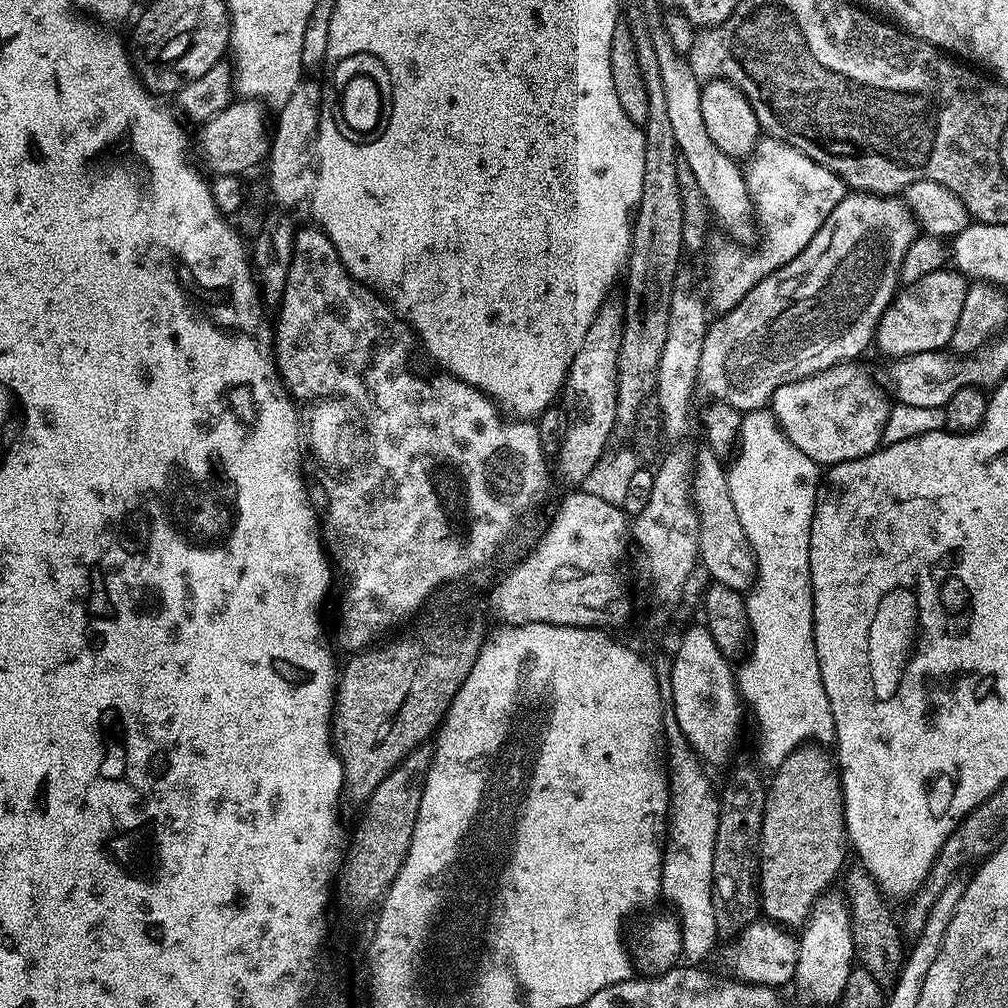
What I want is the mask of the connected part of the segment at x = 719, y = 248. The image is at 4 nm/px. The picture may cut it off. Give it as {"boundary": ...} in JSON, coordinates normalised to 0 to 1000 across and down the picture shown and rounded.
{"boundary":[[[759,134],[750,140],[749,146],[737,164],[738,181],[742,186],[742,195],[745,198],[745,209],[750,210],[750,218],[754,221],[754,230],[758,235],[754,238],[750,250],[738,250],[731,260],[722,251],[718,238],[707,233],[700,246],[702,254],[702,290],[700,298],[705,309],[717,312],[728,308],[736,296],[756,276],[760,276],[768,268],[780,264],[812,232],[812,224],[819,220],[823,208],[835,200],[839,192],[839,184],[829,176],[819,165],[808,161],[808,157],[800,157],[788,145],[778,139],[769,139],[767,135]]]}

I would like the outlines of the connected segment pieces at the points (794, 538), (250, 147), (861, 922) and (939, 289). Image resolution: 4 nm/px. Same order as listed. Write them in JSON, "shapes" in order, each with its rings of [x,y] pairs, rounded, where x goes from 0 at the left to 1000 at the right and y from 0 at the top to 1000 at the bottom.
{"shapes":[[[[761,404],[751,405],[748,409],[737,410],[738,418],[734,424],[734,439],[724,463],[721,465],[722,481],[724,482],[724,494],[728,494],[728,506],[732,506],[732,518],[736,518],[736,526],[740,526],[740,534],[746,543],[746,549],[750,552],[750,582],[741,588],[742,612],[744,613],[744,646],[741,648],[739,657],[730,667],[730,678],[734,684],[737,697],[746,701],[750,709],[750,718],[754,721],[754,746],[758,754],[763,758],[763,763],[769,764],[782,749],[796,738],[801,732],[807,732],[812,736],[821,736],[828,731],[829,717],[823,704],[823,696],[819,692],[819,685],[815,681],[815,669],[813,658],[810,648],[808,637],[808,597],[806,596],[806,574],[804,573],[804,522],[810,505],[810,489],[815,479],[815,468],[811,460],[800,452],[784,437],[777,426],[774,425],[770,413]]],[[[234,97],[224,105],[224,109],[212,113],[212,117],[201,120],[202,132],[198,135],[198,143],[202,146],[202,155],[206,158],[207,165],[211,167],[211,172],[243,173],[242,171],[256,166],[257,163],[259,166],[265,160],[268,146],[268,115],[266,119],[266,115],[262,110],[264,110],[263,104],[257,99]]],[[[848,860],[842,863],[841,870],[837,873],[837,881],[835,880],[836,888],[841,895],[843,927],[847,931],[847,942],[849,943],[848,951],[852,959],[863,962],[863,966],[867,966],[874,980],[881,982],[889,975],[897,957],[899,933],[897,937],[896,931],[893,930],[894,918],[890,910],[889,913],[885,910],[878,886],[874,885],[867,871],[857,860]]],[[[940,264],[919,272],[905,282],[897,282],[871,319],[867,330],[868,344],[873,344],[884,355],[939,346],[944,340],[946,323],[950,323],[960,284],[961,279]]]]}

